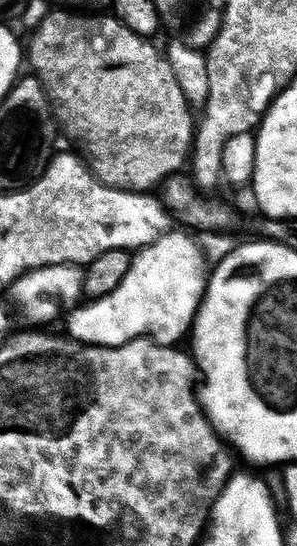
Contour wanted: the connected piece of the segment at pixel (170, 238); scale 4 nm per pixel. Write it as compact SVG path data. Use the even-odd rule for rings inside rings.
M164 233L150 246L142 247L132 257L127 277L120 280L118 288L111 294L87 304L91 306L80 305L72 309L66 333L74 341L91 344L107 326L108 332L115 334L113 342L116 346L123 346L136 338L175 346L186 334L188 337L199 313L199 304L207 293L209 265L203 259L202 248L190 238L190 233L175 233Z

